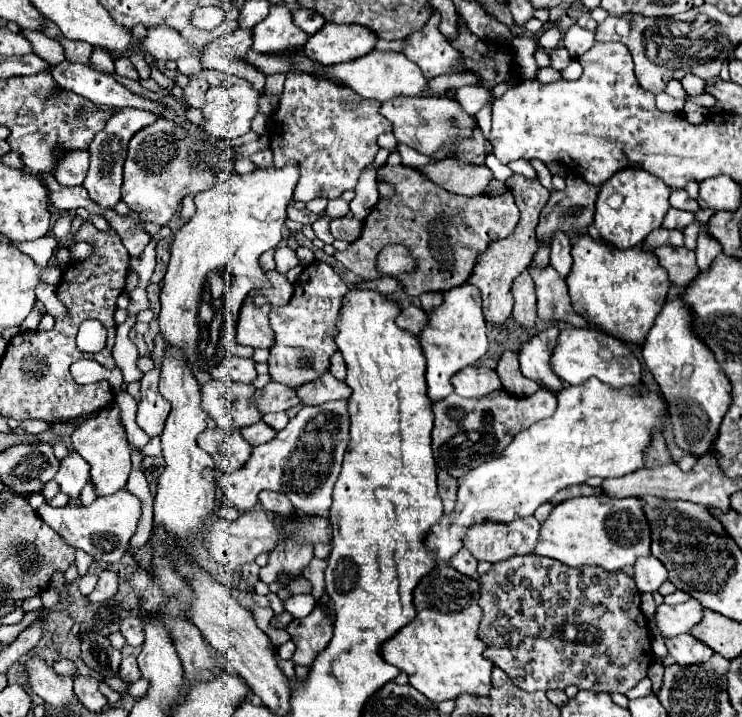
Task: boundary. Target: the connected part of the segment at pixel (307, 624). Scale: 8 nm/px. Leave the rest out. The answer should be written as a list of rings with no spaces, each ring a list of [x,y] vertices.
[[[314,608],[304,618],[296,618],[286,630],[296,644],[296,652],[292,656],[292,662],[296,666],[310,668],[314,658],[332,640],[332,622],[320,608]]]

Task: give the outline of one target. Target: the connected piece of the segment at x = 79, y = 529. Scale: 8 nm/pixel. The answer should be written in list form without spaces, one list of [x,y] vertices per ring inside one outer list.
[[[120,490],[110,496],[96,498],[90,506],[76,506],[68,504],[62,508],[54,508],[50,504],[42,504],[36,514],[44,524],[48,524],[70,548],[88,552],[94,560],[102,562],[118,562],[128,548],[132,534],[136,532],[140,520],[140,500],[130,494],[128,490]]]

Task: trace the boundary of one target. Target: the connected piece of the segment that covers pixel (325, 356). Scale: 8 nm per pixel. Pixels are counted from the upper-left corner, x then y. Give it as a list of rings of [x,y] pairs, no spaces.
[[[312,262],[302,270],[294,282],[294,294],[290,302],[286,306],[272,306],[270,310],[270,326],[276,334],[276,344],[270,348],[268,358],[268,374],[272,382],[298,388],[316,380],[328,370],[328,360],[338,350],[334,342],[338,334],[336,322],[346,294],[348,286],[326,262]]]

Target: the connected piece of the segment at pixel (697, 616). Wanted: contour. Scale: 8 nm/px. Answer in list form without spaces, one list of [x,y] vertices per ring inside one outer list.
[[[690,598],[688,602],[676,606],[660,604],[656,608],[652,622],[658,626],[662,636],[672,638],[682,632],[690,632],[690,628],[702,620],[702,614],[704,614],[702,604],[696,602],[696,598]]]

